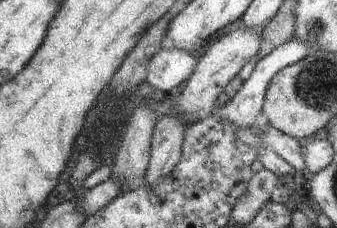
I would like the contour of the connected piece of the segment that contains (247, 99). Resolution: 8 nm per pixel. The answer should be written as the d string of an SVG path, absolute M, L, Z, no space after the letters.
M297 36L288 44L279 46L278 50L273 50L272 54L258 61L251 76L249 76L247 80L244 80L243 87L237 92L237 95L233 96L227 104L216 105L210 116L225 118L225 120L229 120L231 124L235 124L237 128L255 128L254 124L255 120L257 120L257 116L264 113L266 93L268 92L271 82L273 82L273 78L275 78L281 70L284 70L290 65L295 65L297 62L301 62L302 59L308 57L309 52L311 52L311 44L299 40Z

